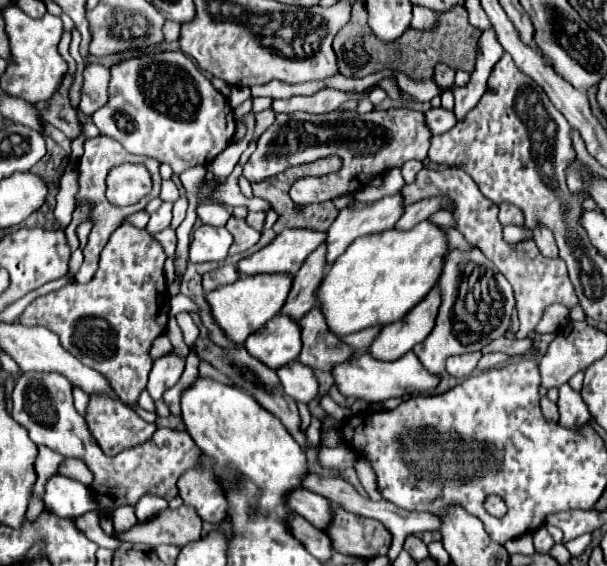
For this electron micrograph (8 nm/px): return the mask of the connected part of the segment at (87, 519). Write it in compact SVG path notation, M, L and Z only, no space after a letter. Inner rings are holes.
M86 513L82 517L76 519L76 527L90 539L94 541L98 547L106 547L106 549L116 549L122 543L118 543L114 537L106 537L104 531L100 529L99 517L96 513Z

